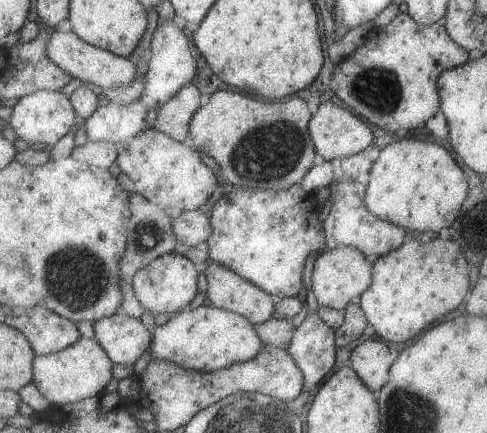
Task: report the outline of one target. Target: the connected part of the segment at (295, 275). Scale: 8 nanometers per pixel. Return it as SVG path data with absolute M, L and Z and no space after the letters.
M301 184L293 185L286 191L234 187L230 193L222 195L210 214L213 232L207 242L209 259L232 268L276 299L301 296L307 258L328 246L321 210L317 192L307 192Z

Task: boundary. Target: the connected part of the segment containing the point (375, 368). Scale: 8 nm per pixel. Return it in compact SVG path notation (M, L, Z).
M369 340L357 345L349 358L349 366L353 367L362 377L363 382L374 392L378 393L387 383L390 382L390 370L400 353L391 350L385 342L381 340Z

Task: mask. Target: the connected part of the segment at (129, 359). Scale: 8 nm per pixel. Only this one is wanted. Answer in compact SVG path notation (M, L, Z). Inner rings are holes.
M121 311L95 321L94 327L114 364L135 364L154 340L143 320Z

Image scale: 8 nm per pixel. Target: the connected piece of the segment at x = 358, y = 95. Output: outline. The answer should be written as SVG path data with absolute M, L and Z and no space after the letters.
M399 13L379 32L371 32L366 43L352 54L335 64L331 75L331 90L354 113L387 132L398 132L401 128L420 128L442 111L442 98L438 91L438 80L446 70L463 66L470 60L470 51L451 38L444 22L430 25L419 24L410 13Z

